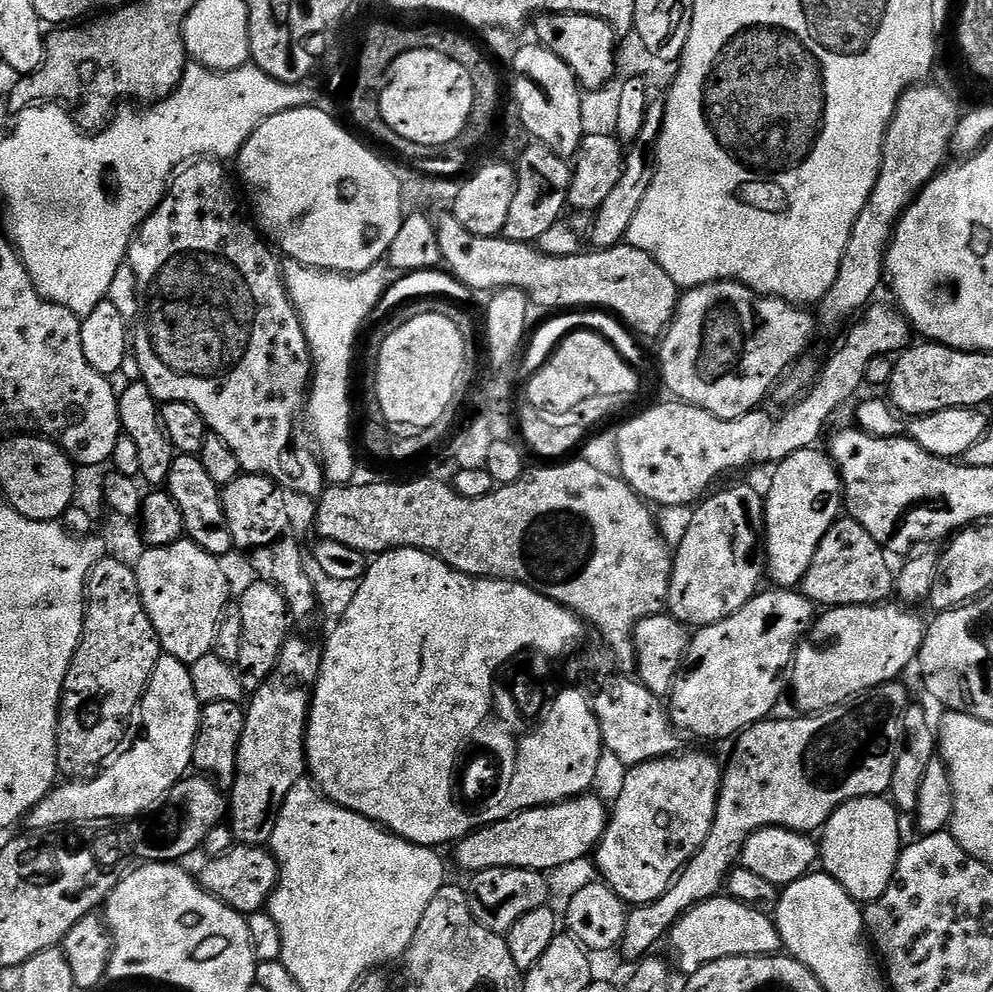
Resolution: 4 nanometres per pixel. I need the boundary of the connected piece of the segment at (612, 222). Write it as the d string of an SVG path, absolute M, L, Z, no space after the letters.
M653 99L646 108L645 122L642 130L631 146L627 149L624 159L622 176L618 180L618 185L614 186L612 193L606 198L602 206L596 210L593 217L592 243L595 249L615 248L621 243L631 231L632 222L642 198L645 197L646 190L653 182L655 172L655 148L660 138L661 126L664 121L664 100Z

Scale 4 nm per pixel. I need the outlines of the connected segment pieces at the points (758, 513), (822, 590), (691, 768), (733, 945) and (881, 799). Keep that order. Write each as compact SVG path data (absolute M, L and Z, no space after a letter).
M748 484L715 492L699 501L680 545L674 548L666 608L674 619L692 630L738 614L761 591L760 579L766 576L761 528L764 496Z
M836 520L814 550L814 562L802 581L803 594L813 605L824 604L825 609L885 603L894 592L894 568L887 559L884 549L857 520Z
M684 750L674 756L636 764L623 774L625 776L620 784L620 797L617 798L616 805L611 805L604 837L594 849L594 860L597 860L596 868L600 871L599 879L614 886L625 904L639 906L650 904L669 892L676 877L698 854L702 842L706 842L716 817L722 768L719 763L716 765L714 757L707 756L704 752Z
M727 894L713 896L690 909L669 932L669 942L674 958L686 976L696 973L702 965L722 958L777 955L783 949L781 935L769 913L751 910Z
M863 796L846 802L824 823L818 840L818 860L823 871L834 877L857 902L880 900L894 878L900 857L901 813L884 796Z

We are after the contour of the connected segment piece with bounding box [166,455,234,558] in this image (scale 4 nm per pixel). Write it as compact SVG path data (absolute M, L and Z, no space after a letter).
M177 455L173 459L166 491L182 514L187 539L193 540L195 544L202 546L202 550L217 558L224 558L228 551L233 551L232 535L220 497L221 485L215 484L210 479L210 474L206 474L206 466L202 466L199 456Z

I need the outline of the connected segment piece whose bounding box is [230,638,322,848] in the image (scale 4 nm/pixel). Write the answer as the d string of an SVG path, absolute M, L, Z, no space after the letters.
M289 638L284 643L280 661L273 672L272 677L265 682L257 692L251 693L250 700L252 705L247 705L246 719L244 721L244 729L242 730L242 742L238 746L238 762L236 763L236 780L230 789L230 827L232 833L236 836L237 844L249 844L251 848L258 848L267 845L274 834L274 826L276 825L275 818L280 807L286 802L286 794L290 794L290 790L294 790L294 786L306 776L306 757L304 754L304 739L308 733L308 712L312 709L312 690L318 682L318 674L320 673L320 658L322 652L319 647L316 648L308 640L296 640Z

